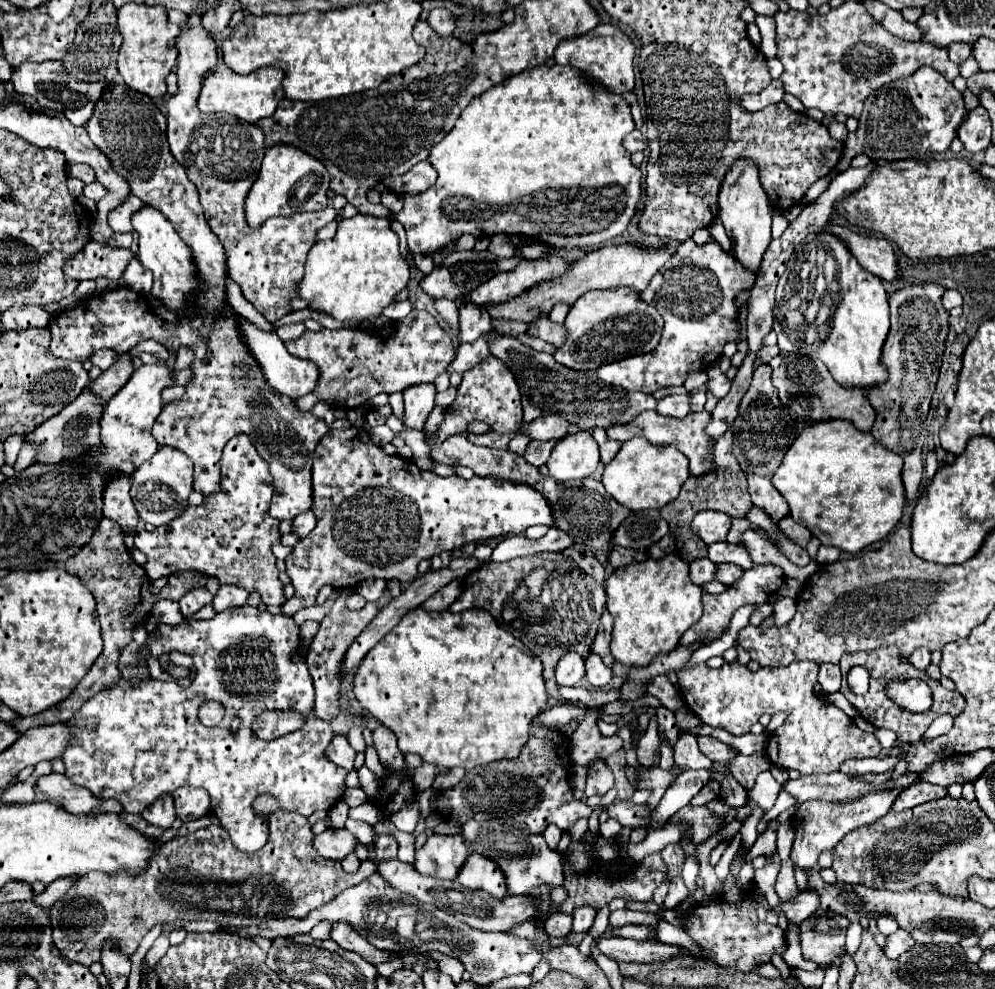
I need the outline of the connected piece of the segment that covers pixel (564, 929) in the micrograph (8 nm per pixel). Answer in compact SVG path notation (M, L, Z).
M555 912L545 920L545 932L551 938L565 938L571 932L571 916L563 912Z

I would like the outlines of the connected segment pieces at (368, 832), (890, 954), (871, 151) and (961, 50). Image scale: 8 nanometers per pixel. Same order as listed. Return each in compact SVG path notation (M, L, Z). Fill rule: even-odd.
M349 818L349 820L345 822L345 828L347 828L347 830L353 830L353 834L355 834L355 836L359 838L359 842L365 844L365 846L371 846L371 844L375 842L375 838L377 838L373 826L367 824L367 822L359 822L359 820L351 820L351 818Z
M899 928L897 932L893 932L893 934L887 938L887 942L885 942L885 946L883 946L883 952L885 952L887 958L897 960L897 958L899 958L903 952L907 952L913 944L915 944L915 940L911 938L911 934L907 934L903 928Z
M919 68L911 78L891 82L883 88L877 88L867 100L863 114L859 118L859 128L845 140L843 156L837 164L837 170L847 170L851 158L857 154L867 154L871 160L909 160L923 156L927 152L943 154L951 148L953 138L957 136L957 126L967 114L963 94L955 90L933 68Z
M953 42L949 48L949 60L955 64L961 64L963 60L967 60L971 56L971 46L967 46L967 42Z

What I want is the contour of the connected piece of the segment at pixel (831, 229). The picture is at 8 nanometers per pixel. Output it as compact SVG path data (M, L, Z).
M827 224L823 228L829 234L835 234L839 240L845 242L847 250L857 258L857 262L871 274L879 276L881 280L895 280L897 276L897 256L891 244L883 238L869 238L851 232L849 228Z

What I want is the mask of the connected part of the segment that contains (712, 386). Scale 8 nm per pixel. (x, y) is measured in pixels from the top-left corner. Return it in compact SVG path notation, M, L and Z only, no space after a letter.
M717 364L717 366L709 366L707 376L709 376L707 388L709 388L717 398L723 398L723 396L729 392L729 388L731 388L731 380L719 370L719 364Z

